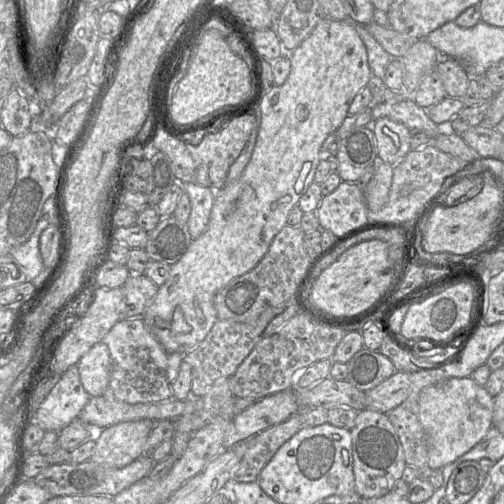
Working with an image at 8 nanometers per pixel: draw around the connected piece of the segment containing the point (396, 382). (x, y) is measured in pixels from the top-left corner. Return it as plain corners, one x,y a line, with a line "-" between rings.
395,371
382,383
365,392
366,409
387,414
404,402
410,394
410,373

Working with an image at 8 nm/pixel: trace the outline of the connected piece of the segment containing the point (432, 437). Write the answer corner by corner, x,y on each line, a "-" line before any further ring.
471,377
449,378
424,388
419,396
419,421
427,436
431,469
442,469
477,445
493,426
494,397

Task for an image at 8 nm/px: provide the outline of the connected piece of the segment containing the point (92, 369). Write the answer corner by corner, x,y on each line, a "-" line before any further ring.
104,342
95,344
77,363
81,383
91,397
102,395
109,387
111,356

